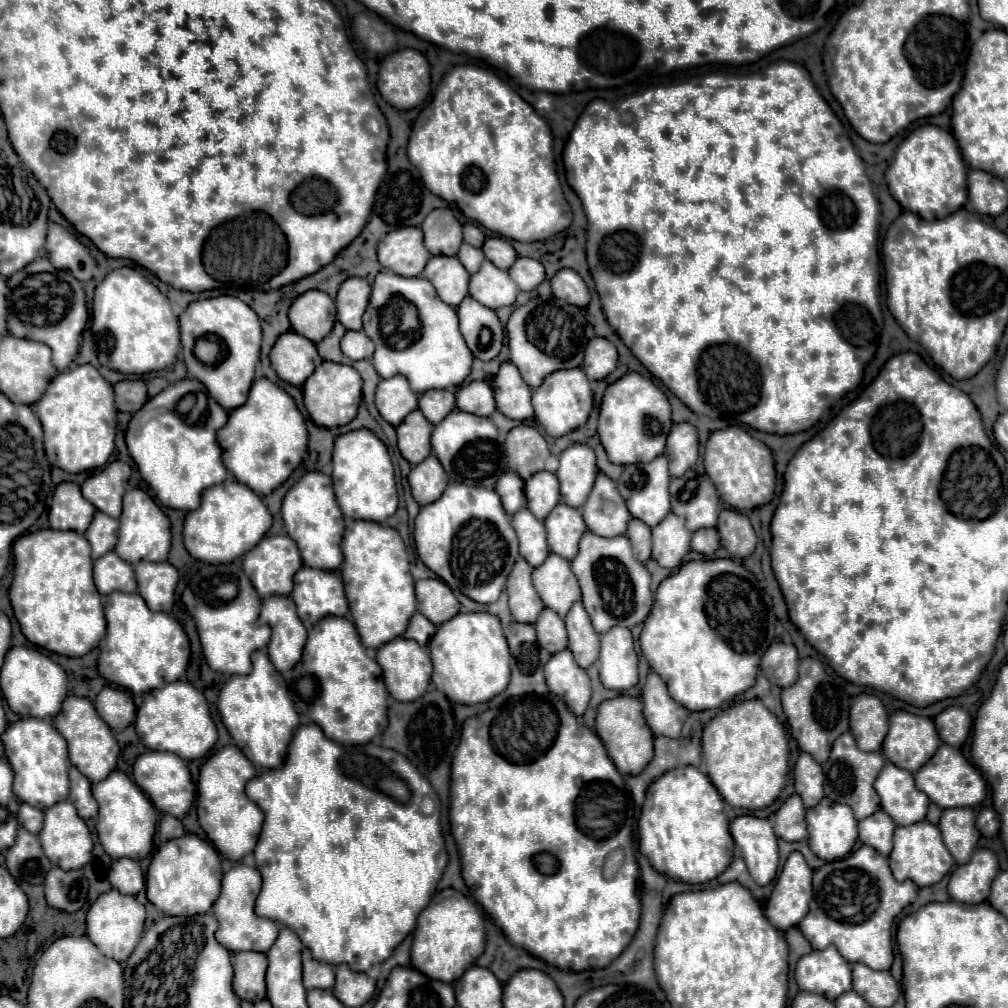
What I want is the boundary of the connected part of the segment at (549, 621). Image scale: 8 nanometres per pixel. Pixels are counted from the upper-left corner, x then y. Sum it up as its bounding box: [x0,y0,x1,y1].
[534,608,568,654]

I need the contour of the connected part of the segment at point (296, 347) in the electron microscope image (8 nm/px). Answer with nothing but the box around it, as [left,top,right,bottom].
[270,332,322,386]

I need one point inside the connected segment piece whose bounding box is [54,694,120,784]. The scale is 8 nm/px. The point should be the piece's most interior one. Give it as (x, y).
(92, 747)

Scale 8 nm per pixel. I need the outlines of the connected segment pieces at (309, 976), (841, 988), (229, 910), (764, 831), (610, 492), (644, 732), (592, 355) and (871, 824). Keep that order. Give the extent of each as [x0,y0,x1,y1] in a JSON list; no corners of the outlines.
[[302,948,334,990],[796,946,852,1000],[212,864,278,952],[730,816,778,886],[582,472,632,536],[596,696,652,774],[582,338,618,380],[860,810,896,856]]

